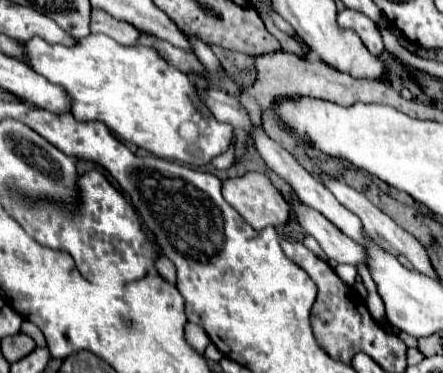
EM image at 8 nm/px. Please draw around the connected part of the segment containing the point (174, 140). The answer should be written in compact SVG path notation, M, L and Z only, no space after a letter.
M89 34L73 46L49 44L41 38L19 44L29 68L69 94L77 122L103 122L121 140L187 166L209 164L231 144L233 126L217 122L199 102L189 78L159 58L155 50L123 46L105 34Z

